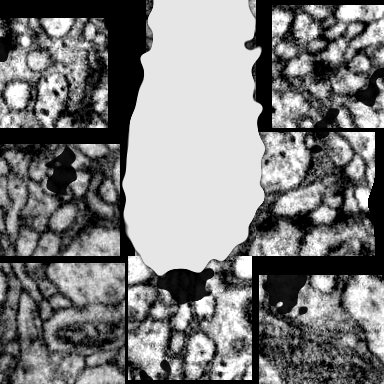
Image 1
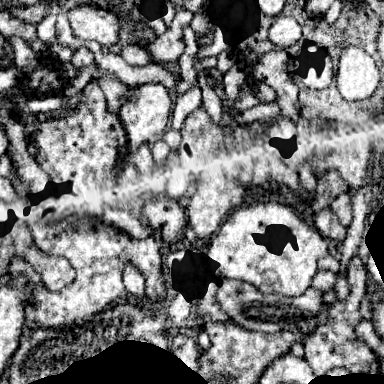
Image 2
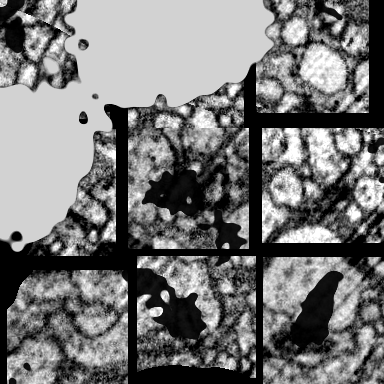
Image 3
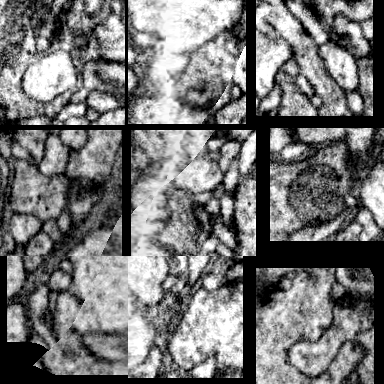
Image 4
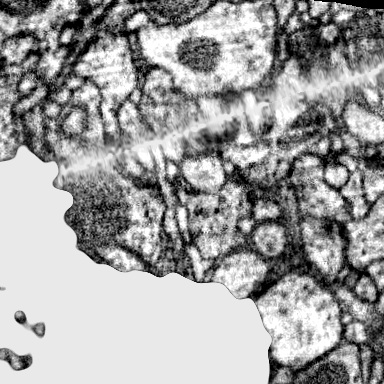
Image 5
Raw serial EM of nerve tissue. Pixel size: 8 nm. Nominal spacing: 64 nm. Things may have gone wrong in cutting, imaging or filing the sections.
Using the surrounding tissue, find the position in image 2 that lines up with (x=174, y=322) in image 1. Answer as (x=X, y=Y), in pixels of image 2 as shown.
(x=211, y=323)

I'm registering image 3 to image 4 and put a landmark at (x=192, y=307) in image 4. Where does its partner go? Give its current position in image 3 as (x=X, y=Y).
(x=204, y=276)

